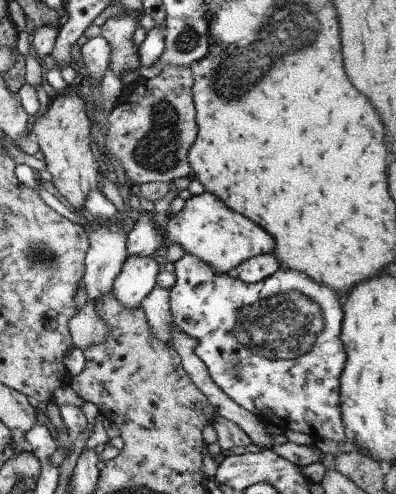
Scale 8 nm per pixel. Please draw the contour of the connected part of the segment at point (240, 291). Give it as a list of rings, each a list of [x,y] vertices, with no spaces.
[[[184,253],[184,255],[173,262],[176,281],[169,289],[169,299],[171,316],[177,329],[180,329],[185,335],[198,340],[195,346],[195,353],[202,359],[209,370],[212,380],[233,400],[236,404],[243,406],[252,414],[255,414],[262,421],[270,424],[270,426],[278,428],[281,432],[286,430],[295,430],[312,436],[316,441],[328,438],[328,440],[336,440],[336,442],[344,442],[348,431],[343,423],[341,411],[341,392],[340,377],[344,370],[347,352],[340,338],[342,330],[342,306],[340,306],[340,294],[336,290],[330,290],[330,286],[322,286],[318,282],[314,282],[306,273],[295,271],[292,269],[278,269],[272,276],[264,278],[264,280],[247,283],[234,276],[233,273],[216,272],[212,266],[206,264],[201,258],[194,255]]]

